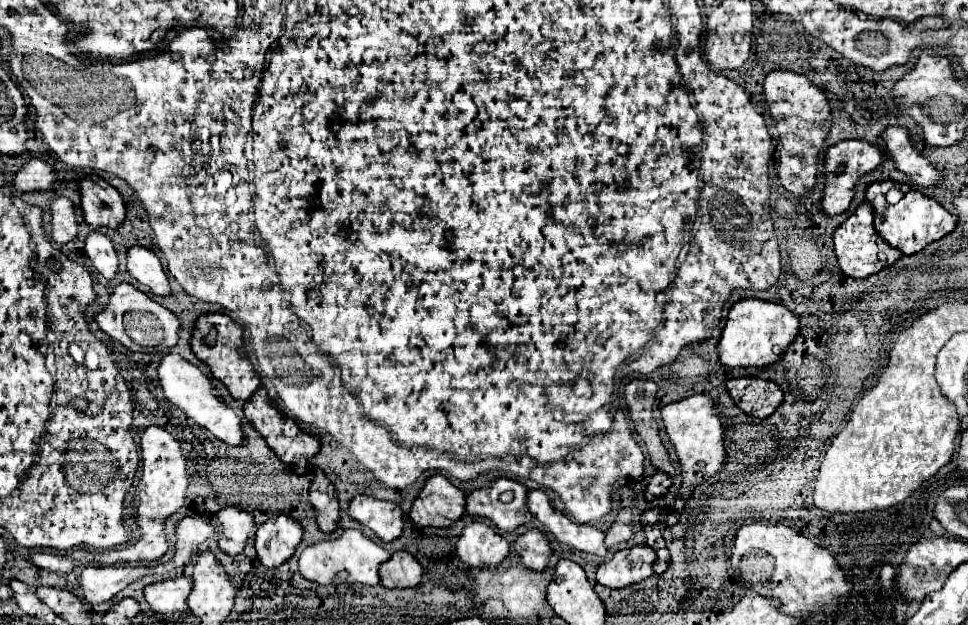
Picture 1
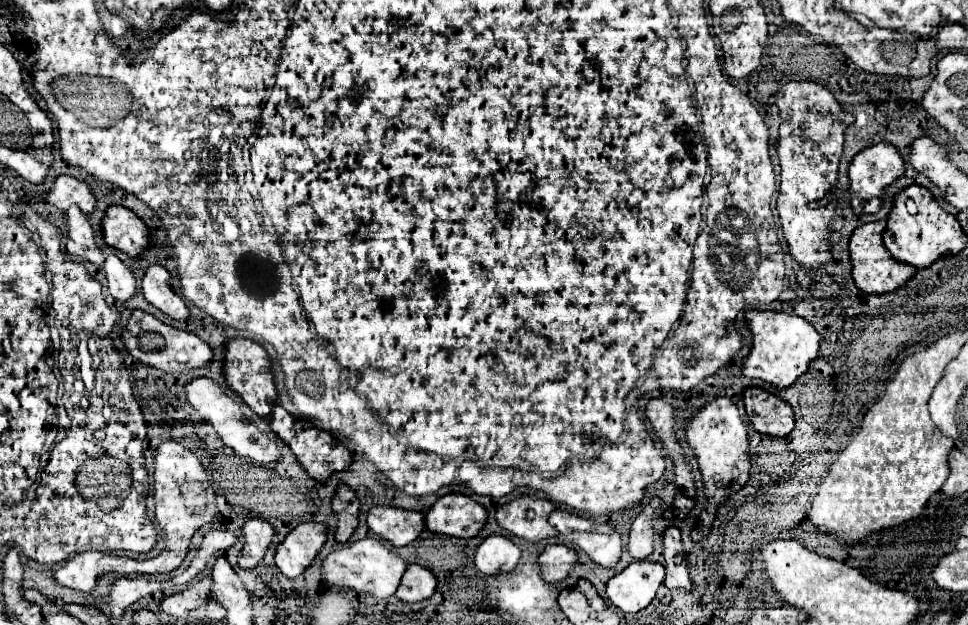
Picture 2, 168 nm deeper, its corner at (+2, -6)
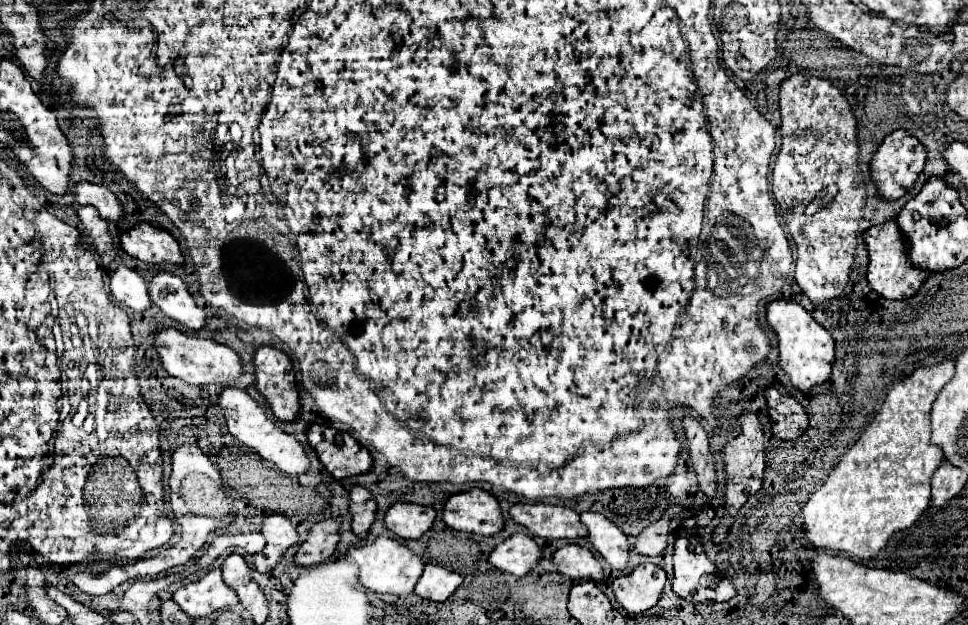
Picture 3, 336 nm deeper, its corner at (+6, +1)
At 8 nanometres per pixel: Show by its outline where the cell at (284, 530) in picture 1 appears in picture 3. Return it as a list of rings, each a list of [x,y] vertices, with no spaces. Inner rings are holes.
[[[330,517],[314,523],[308,531],[306,541],[298,545],[298,551],[294,553],[294,563],[300,567],[312,567],[326,561],[334,553],[336,543],[340,539],[340,523],[340,517]]]

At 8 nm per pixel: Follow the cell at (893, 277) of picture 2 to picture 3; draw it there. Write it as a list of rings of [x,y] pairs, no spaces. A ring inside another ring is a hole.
[[[886,221],[882,225],[874,225],[868,231],[864,231],[864,243],[868,249],[868,259],[870,259],[866,281],[878,295],[888,297],[888,299],[906,299],[920,289],[920,285],[928,277],[928,273],[922,269],[916,269],[916,267],[912,267],[912,263],[908,263],[906,247],[904,247],[902,235],[898,231],[898,225],[894,221]]]

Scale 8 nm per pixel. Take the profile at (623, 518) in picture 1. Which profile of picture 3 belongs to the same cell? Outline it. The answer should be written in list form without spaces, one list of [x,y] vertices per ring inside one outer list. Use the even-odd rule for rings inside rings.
[[[664,515],[658,521],[650,523],[646,529],[642,529],[642,533],[636,537],[634,543],[634,551],[642,553],[642,555],[658,555],[666,549],[666,537],[668,537],[668,529],[670,529],[670,517]]]

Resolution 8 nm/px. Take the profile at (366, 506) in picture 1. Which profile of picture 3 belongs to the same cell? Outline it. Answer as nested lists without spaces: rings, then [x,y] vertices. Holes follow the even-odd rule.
[[[394,503],[384,513],[384,525],[402,539],[418,539],[432,527],[436,511],[424,505]]]

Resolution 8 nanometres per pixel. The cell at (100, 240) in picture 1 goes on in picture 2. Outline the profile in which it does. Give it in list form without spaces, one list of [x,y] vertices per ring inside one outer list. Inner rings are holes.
[[[110,254],[104,262],[104,270],[106,270],[106,278],[108,278],[108,288],[110,294],[120,300],[120,302],[128,302],[134,294],[136,294],[136,278],[134,274],[122,264],[122,260],[114,254]]]

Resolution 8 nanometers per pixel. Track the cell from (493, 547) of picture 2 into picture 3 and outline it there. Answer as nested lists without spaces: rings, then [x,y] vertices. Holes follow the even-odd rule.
[[[516,533],[496,545],[488,557],[488,563],[500,571],[524,577],[540,561],[542,551],[530,535]]]

